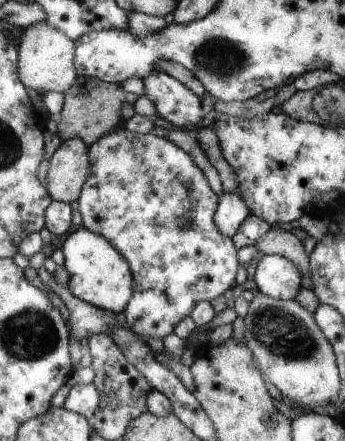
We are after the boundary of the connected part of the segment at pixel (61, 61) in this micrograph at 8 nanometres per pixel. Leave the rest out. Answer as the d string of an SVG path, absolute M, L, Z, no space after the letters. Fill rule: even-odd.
M42 22L27 27L19 39L19 45L18 74L22 84L30 90L36 91L41 97L50 92L64 95L77 83L77 70L73 64L76 44L52 25Z

